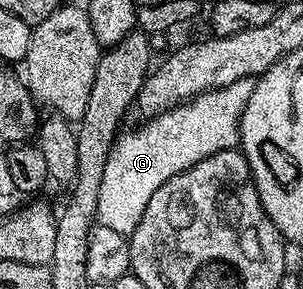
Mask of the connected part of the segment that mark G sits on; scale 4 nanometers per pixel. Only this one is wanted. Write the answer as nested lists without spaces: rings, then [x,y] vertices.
[[[241,78],[230,85],[216,88],[198,95],[194,99],[189,99],[177,107],[165,111],[163,114],[151,116],[142,127],[123,132],[115,140],[113,149],[110,150],[108,161],[104,167],[104,178],[101,182],[99,200],[102,202],[102,215],[106,217],[106,225],[125,236],[129,236],[135,231],[136,225],[144,215],[148,202],[156,189],[178,175],[198,164],[204,157],[215,155],[217,152],[231,150],[239,144],[239,125],[242,119],[243,109],[245,109],[248,98],[252,95],[257,83],[257,78]]]

